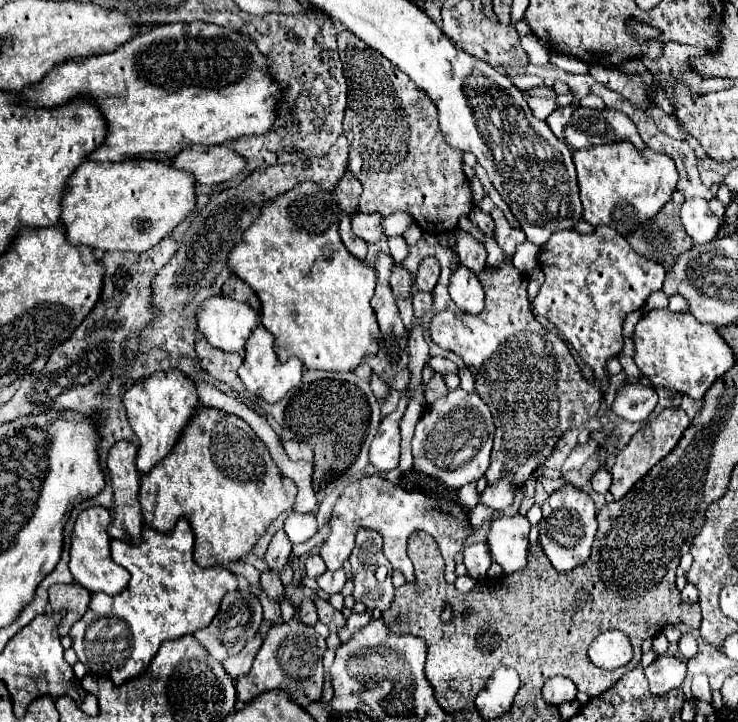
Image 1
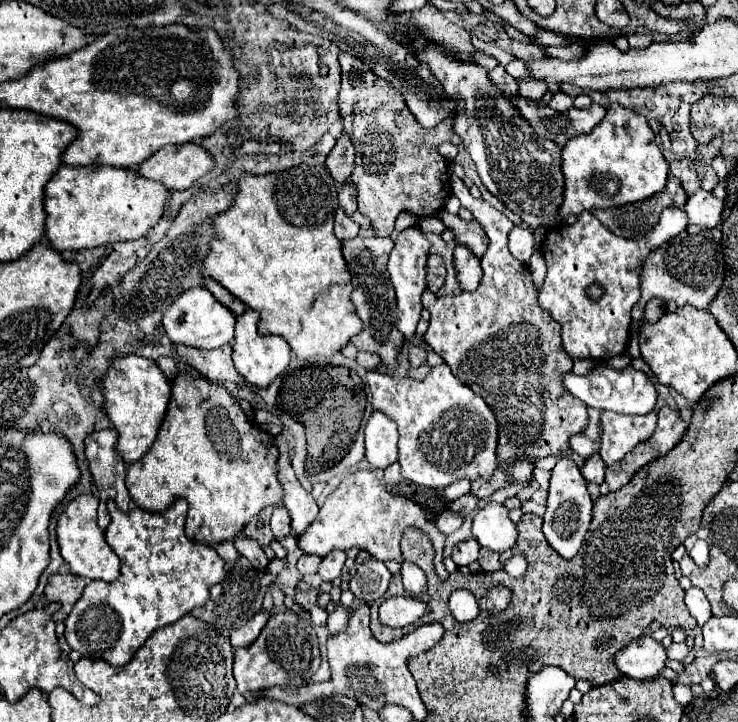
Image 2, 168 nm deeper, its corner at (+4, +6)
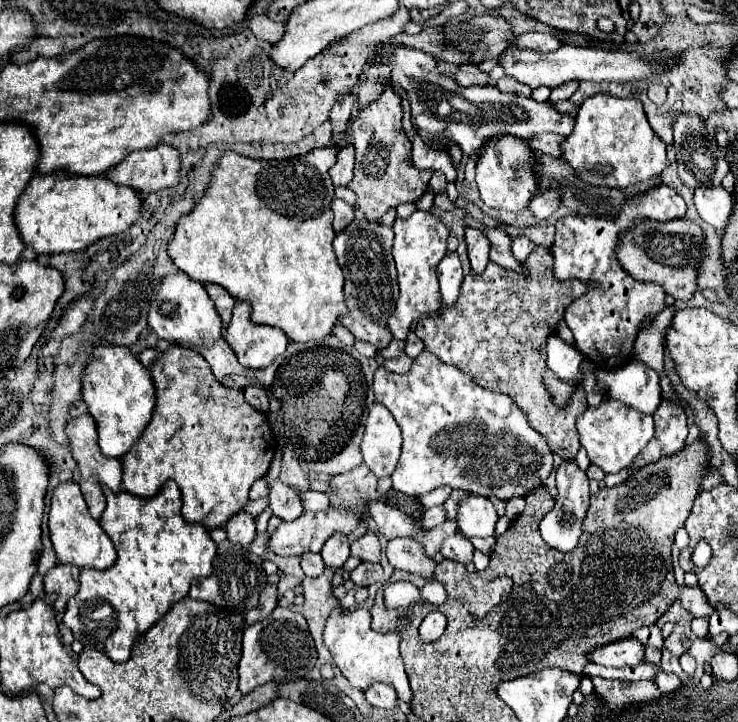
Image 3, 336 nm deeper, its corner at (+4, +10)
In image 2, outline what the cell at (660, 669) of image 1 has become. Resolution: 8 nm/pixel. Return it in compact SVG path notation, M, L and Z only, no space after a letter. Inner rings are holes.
M649 634L639 636L613 656L617 670L635 680L657 676L665 668L665 660L667 654L663 644L651 638Z

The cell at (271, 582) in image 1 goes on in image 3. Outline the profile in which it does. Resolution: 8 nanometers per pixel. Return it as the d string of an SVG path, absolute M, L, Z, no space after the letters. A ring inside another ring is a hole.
M245 510L237 512L227 524L225 524L227 536L233 544L241 544L247 546L255 540L255 520L251 514L247 514Z

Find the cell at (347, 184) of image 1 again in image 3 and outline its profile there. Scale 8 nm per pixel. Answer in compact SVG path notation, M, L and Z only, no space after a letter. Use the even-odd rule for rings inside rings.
M351 94L343 96L341 100L335 102L335 106L331 108L331 128L333 128L333 140L335 144L339 144L339 148L343 148L343 144L347 144L347 128L349 128L349 120L351 120L351 112L353 112L355 100L351 98Z

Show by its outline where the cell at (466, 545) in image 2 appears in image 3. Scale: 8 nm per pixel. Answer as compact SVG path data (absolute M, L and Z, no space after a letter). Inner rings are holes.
M455 534L443 542L441 554L453 562L467 564L473 560L473 544L463 534Z

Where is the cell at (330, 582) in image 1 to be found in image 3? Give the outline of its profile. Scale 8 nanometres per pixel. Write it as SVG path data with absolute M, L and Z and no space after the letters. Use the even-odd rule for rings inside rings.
M333 534L325 542L321 558L329 568L341 568L343 562L349 558L349 538L345 534Z

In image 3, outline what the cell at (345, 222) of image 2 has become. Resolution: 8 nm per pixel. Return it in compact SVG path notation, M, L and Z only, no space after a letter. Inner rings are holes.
M335 198L331 204L331 210L335 214L335 218L333 218L333 230L335 232L341 232L343 228L347 228L353 222L353 208L349 204L345 204L343 200Z

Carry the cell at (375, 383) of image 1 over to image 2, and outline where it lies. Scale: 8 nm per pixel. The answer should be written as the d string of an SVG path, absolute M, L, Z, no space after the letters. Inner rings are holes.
M359 352L357 354L357 362L365 368L365 370L375 370L379 366L379 356L377 354L371 354L371 352Z

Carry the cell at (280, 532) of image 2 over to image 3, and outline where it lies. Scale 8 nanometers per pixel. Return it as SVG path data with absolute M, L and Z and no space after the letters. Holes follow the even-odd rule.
M275 456L271 468L265 476L269 490L271 490L269 492L269 508L273 510L273 514L277 518L291 522L301 516L303 506L301 506L301 498L297 496L297 492L279 480L279 468L281 468L281 460L279 460L279 456Z

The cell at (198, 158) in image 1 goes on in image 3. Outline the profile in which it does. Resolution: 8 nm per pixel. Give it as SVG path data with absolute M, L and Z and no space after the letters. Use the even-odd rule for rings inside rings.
M159 144L151 150L131 152L121 164L107 170L105 176L117 184L133 186L145 194L177 186L181 182L181 154L171 144Z

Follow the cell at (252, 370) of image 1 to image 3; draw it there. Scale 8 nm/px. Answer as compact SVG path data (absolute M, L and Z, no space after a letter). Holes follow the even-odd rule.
M245 302L235 306L225 340L233 348L239 364L251 370L263 370L271 366L289 344L289 338L279 328L251 322L251 304Z

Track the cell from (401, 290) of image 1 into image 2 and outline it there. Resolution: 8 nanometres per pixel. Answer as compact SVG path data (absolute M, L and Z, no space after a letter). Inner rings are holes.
M411 226L411 228L405 228L403 232L399 232L399 236L395 240L395 248L389 254L387 270L391 274L391 282L393 282L395 292L397 292L397 316L399 316L397 328L399 328L399 332L405 338L411 338L415 334L415 326L417 326L417 322L421 318L421 310L423 310L421 294L427 288L425 276L427 276L429 248L431 248L431 242L425 238L421 228L419 226Z

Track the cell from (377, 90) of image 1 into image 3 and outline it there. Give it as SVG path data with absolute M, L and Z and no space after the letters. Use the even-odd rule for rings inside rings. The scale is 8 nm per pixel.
M387 86L383 96L363 108L363 116L349 126L355 146L355 178L349 188L357 194L357 206L367 220L381 220L399 204L417 202L429 186L433 170L417 170L411 164L411 142L403 132L401 96Z

